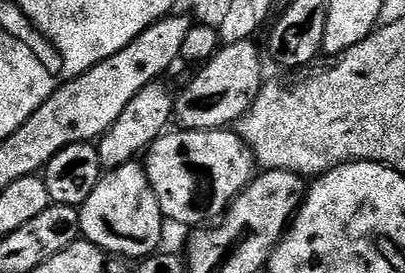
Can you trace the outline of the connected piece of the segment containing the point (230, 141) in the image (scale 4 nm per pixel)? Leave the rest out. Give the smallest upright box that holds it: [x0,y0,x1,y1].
[143,129,255,228]

